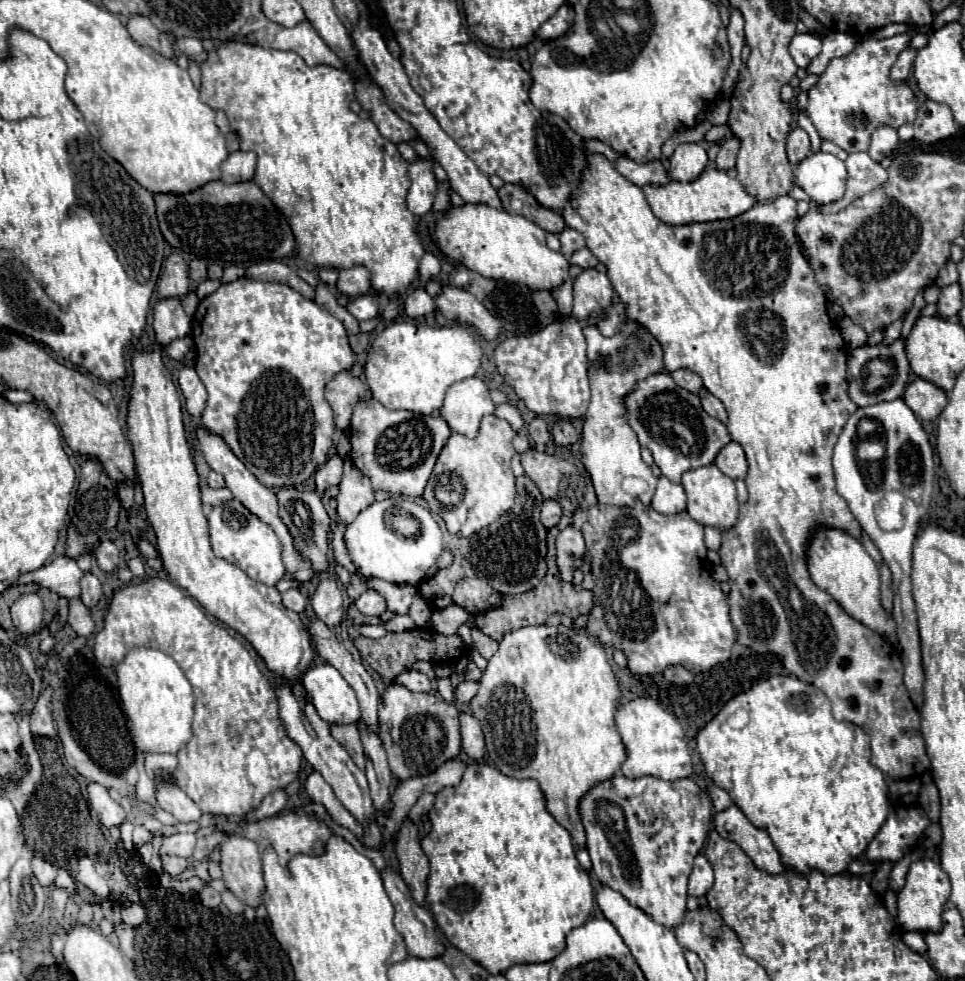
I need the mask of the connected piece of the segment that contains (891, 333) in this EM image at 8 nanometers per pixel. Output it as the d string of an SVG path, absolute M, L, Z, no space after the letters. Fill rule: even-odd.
M902 315L902 319L896 319L896 321L886 329L886 339L884 339L884 343L886 343L886 345L890 345L894 339L898 339L898 335L900 335L900 331L902 331L904 317L906 317L906 315Z

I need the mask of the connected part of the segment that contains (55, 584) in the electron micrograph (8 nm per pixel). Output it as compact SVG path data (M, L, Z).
M64 555L54 557L48 565L30 571L26 575L18 577L18 585L20 583L38 583L40 587L46 587L54 593L58 593L60 597L66 599L74 599L80 597L80 579L82 579L82 571L76 565L74 559L68 559Z

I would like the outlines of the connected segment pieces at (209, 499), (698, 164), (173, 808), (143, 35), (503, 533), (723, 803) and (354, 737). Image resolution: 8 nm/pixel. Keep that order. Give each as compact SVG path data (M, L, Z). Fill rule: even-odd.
M202 487L202 503L210 503L210 505L222 505L226 501L234 499L232 491L222 487L222 489L210 489L210 487Z
M682 143L670 157L670 177L680 183L690 183L700 177L708 165L708 153L700 143Z
M170 783L156 785L156 799L158 799L160 807L166 809L168 813L172 813L178 821L182 821L182 823L200 821L202 811L180 787L170 785Z
M134 15L128 19L126 29L130 31L132 39L136 43L142 43L142 47L150 47L160 55L166 55L166 59L174 57L174 47L168 41L168 37L164 33L160 33L150 19L142 17L142 15Z
M518 477L516 489L518 489L518 495L516 495L512 513L510 517L502 519L502 523L492 523L490 527L476 533L474 539L446 535L444 539L446 549L454 553L452 565L448 565L446 569L440 569L430 579L424 579L418 587L420 595L426 599L430 609L444 609L452 605L454 585L462 577L482 577L500 593L524 593L542 581L542 577L546 575L544 559L546 559L546 533L548 533L544 525L540 523L540 507L544 503L544 497L540 495L538 487L528 477Z
M712 785L712 787L710 787L710 799L712 799L716 811L724 811L724 809L730 807L730 803L732 803L730 795L728 795L722 787L718 787L718 785Z
M332 725L330 727L332 737L350 753L352 761L364 771L364 749L362 749L362 739L360 739L360 731L356 725Z

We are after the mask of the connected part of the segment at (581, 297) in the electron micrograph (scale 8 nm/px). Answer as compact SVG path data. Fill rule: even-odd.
M584 269L574 279L574 309L572 317L584 321L590 313L602 313L612 303L612 285L604 273L596 269Z

